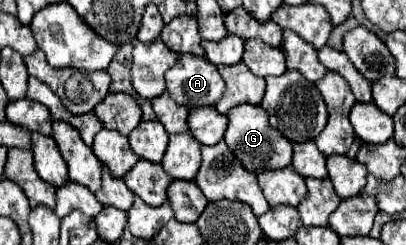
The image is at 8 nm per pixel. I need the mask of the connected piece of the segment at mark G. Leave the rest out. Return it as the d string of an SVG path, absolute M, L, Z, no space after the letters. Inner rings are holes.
M244 103L240 107L234 107L228 113L228 119L230 119L230 123L228 123L224 141L246 171L260 175L262 171L284 169L292 163L292 143L268 123L268 113L260 105L246 105Z

